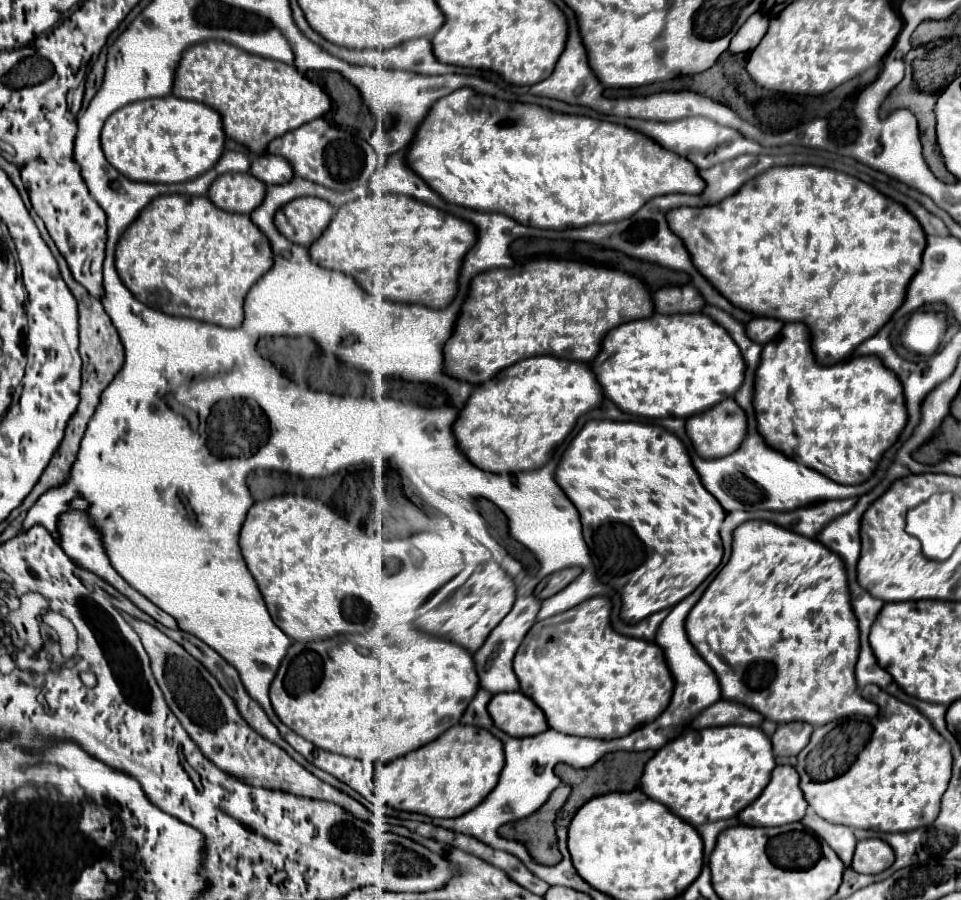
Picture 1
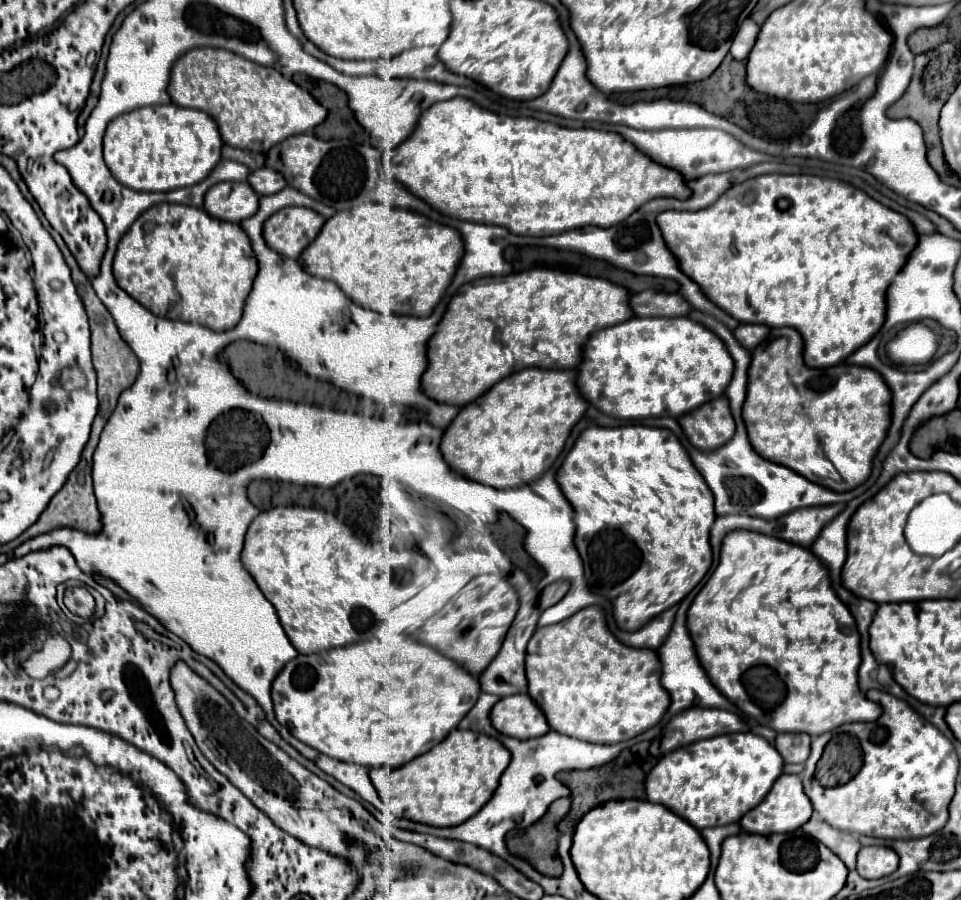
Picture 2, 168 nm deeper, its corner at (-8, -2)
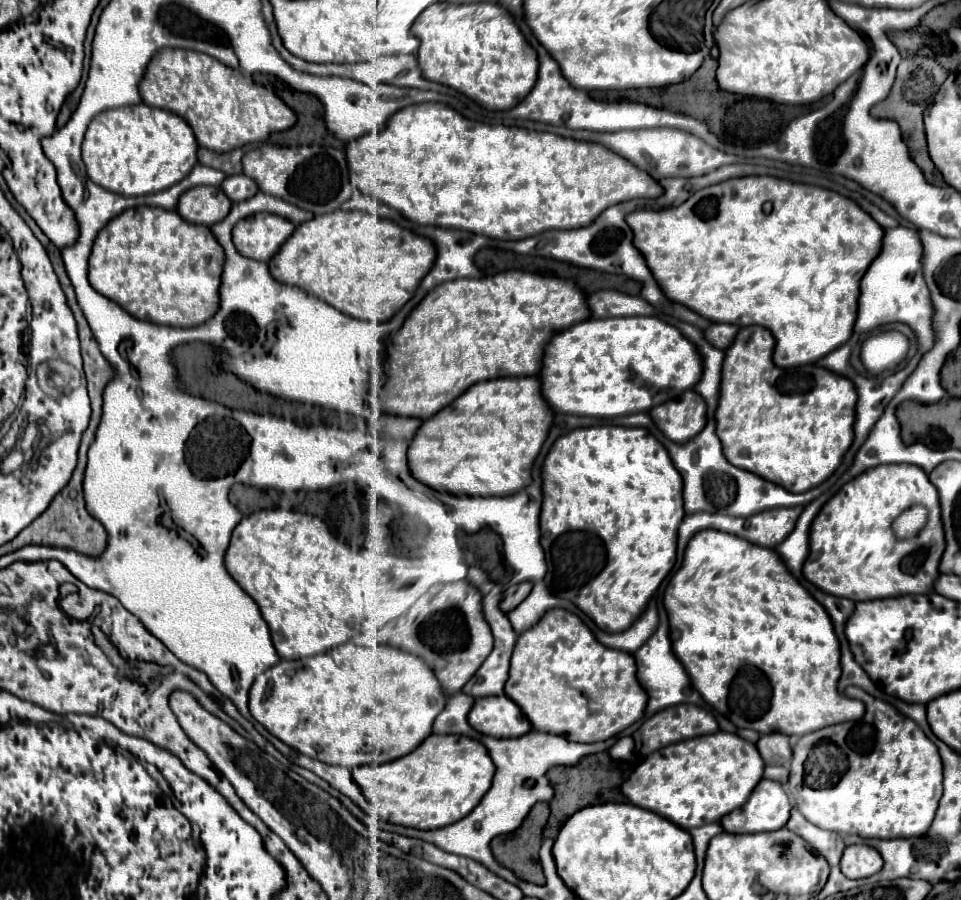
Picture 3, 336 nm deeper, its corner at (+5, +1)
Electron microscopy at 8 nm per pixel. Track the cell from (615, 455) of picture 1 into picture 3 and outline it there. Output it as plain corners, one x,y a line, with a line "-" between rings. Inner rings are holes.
602,425
602,427
582,427
582,429
574,429
562,437
558,437
550,449
550,453
544,459
544,467
542,467
542,511
540,511
540,545
546,553
546,557
550,555
550,575
548,581
552,583
552,593
560,599
568,599
572,601
582,613
586,613
598,629
608,629
608,633
618,633
628,629
628,625
632,625
632,621
642,613
642,609
646,607
646,603
650,601
650,597
654,595
654,591
660,587
662,579
670,573
670,569
674,567
676,561
676,529
682,523
684,517
684,509
682,509
682,477
680,473
674,469
668,451
664,449
664,445
650,435
646,429
642,427
616,427
616,425

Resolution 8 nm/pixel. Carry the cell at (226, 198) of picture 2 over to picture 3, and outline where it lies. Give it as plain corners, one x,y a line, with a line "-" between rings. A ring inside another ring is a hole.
192,187
180,195
176,211
182,213
184,221
196,225
214,225
222,221
232,207
232,201
222,193
220,187

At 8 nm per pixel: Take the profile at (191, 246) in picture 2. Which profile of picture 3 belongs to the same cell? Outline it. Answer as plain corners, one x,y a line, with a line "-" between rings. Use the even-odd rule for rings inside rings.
136,207
114,217
96,235
88,281
132,317
170,327
194,327
218,309
224,251
204,225
184,221
176,211

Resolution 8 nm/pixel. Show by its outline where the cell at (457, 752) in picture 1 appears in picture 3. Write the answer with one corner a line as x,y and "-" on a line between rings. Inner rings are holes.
434,733
428,735
412,753
396,761
382,765
362,765
352,769
352,779
356,781
356,785
360,785
360,791
364,793
372,809
378,811
382,821
414,829
438,829
460,821
486,795
486,791
492,785
492,777
494,777
494,763
488,755
488,749
480,741
464,735
434,735

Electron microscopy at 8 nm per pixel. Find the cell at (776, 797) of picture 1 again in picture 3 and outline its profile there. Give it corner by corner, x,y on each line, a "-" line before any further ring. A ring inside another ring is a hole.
762,779
746,805
724,815
720,825
726,833
760,833
782,829
790,817
790,803
780,783

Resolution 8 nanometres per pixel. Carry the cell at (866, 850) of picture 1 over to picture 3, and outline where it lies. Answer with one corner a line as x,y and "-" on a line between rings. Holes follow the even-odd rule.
850,845
842,853
840,867
848,879
862,879
862,877
870,877
882,869
882,857
874,847

